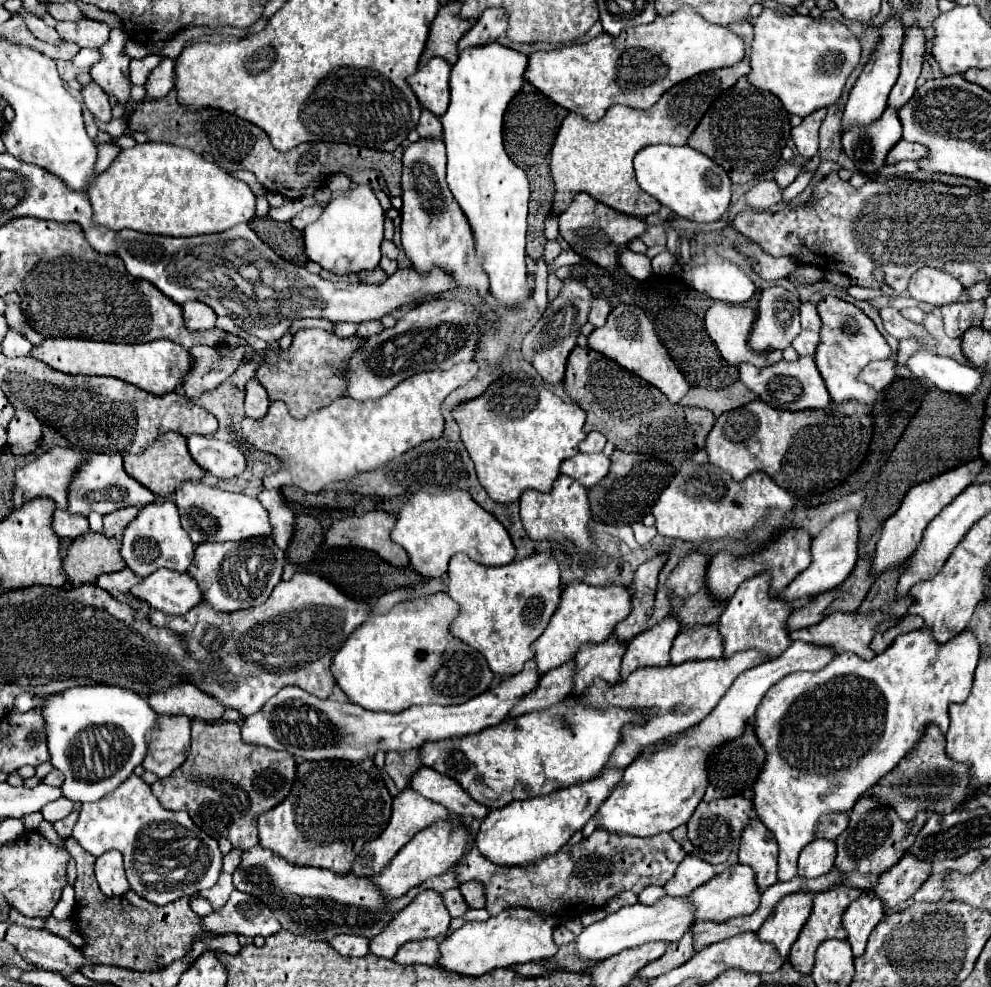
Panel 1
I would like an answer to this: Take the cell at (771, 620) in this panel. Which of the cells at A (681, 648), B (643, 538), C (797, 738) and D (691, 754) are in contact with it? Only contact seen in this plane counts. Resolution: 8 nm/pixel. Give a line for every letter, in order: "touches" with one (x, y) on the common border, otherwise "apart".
A: touches (720, 639)
B: apart
C: apart
D: touches (782, 652)

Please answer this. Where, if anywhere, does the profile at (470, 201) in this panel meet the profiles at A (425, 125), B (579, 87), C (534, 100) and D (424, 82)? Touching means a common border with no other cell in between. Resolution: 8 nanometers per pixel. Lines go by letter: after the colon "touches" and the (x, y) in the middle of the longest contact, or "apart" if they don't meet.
A: touches (441, 126)
B: touches (526, 67)
C: touches (518, 166)
D: touches (449, 91)

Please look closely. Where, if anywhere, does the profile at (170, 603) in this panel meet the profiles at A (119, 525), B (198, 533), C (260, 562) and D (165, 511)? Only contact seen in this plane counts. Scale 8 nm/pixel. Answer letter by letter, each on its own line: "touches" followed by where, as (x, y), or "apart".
A: apart
B: apart
C: touches (196, 583)
D: touches (164, 567)

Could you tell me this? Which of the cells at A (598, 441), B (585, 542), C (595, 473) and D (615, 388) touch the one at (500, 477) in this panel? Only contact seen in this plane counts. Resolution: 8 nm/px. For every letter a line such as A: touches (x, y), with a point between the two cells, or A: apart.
A: touches (581, 441)
B: touches (538, 490)
C: touches (566, 459)
D: touches (584, 413)

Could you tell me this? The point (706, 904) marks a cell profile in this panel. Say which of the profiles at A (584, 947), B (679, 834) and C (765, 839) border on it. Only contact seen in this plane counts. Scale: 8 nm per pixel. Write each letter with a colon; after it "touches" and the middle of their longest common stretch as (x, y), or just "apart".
A: touches (692, 908)
B: apart
C: touches (754, 876)

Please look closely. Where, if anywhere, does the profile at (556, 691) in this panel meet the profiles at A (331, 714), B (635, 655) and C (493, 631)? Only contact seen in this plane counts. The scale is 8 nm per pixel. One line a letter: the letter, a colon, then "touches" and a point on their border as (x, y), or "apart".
A: touches (522, 696)
B: apart
C: apart

